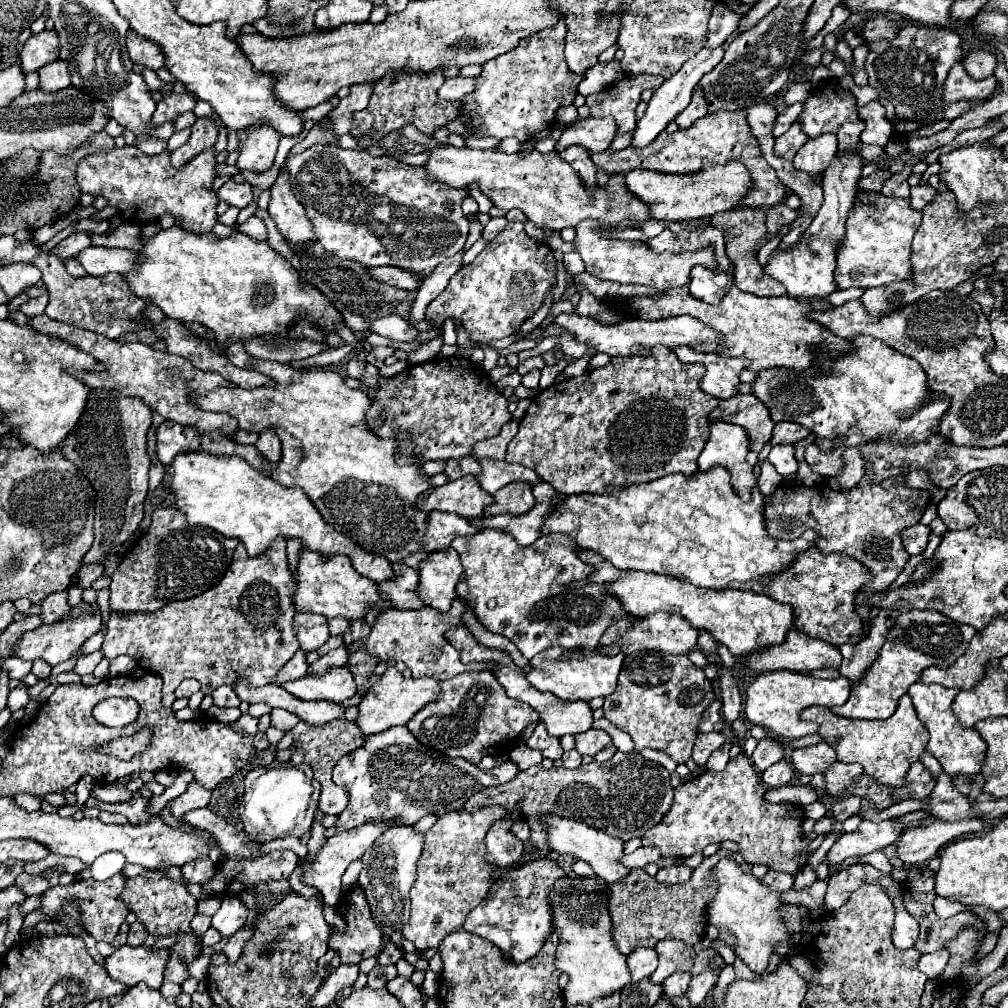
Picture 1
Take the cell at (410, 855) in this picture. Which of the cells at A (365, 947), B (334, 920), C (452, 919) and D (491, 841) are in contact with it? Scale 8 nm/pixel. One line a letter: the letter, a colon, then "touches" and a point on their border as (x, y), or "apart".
A: touches (370, 910)
B: apart
C: touches (413, 884)
D: apart

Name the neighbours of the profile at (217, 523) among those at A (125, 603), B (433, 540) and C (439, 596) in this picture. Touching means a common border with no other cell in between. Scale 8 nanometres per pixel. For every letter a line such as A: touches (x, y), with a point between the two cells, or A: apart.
A: touches (204, 526)
B: apart
C: apart

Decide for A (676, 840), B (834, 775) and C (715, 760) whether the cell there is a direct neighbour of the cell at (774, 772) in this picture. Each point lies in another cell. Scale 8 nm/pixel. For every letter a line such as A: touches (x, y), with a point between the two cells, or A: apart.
A: touches (762, 781)
B: apart
C: apart

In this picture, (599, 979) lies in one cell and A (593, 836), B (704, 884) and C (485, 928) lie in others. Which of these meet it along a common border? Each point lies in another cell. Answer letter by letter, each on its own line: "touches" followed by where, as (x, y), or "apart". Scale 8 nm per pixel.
A: touches (601, 879)
B: touches (611, 924)
C: touches (552, 902)

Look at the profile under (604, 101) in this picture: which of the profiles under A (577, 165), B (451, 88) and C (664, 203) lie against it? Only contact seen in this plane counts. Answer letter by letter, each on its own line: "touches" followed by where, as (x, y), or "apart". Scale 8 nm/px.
A: apart
B: apart
C: apart

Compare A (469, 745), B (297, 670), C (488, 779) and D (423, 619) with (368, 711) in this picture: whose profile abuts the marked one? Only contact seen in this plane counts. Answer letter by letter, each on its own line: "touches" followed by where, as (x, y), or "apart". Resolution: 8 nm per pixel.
A: touches (428, 703)
B: apart
C: touches (385, 730)
D: touches (427, 675)

